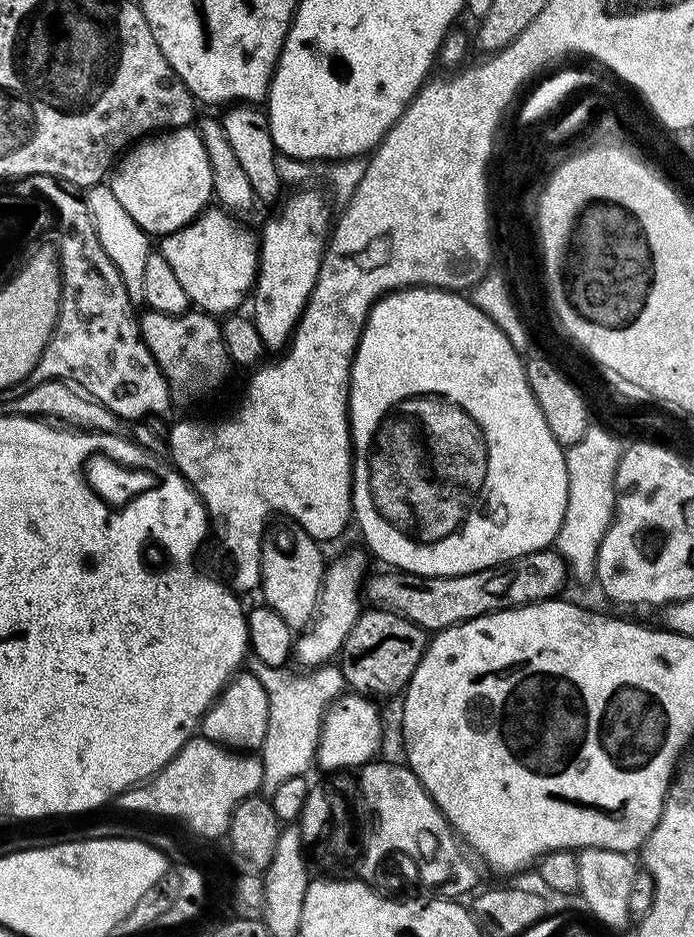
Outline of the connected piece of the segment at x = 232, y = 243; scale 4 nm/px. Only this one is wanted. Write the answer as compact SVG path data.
M211 205L208 211L200 214L193 224L183 227L165 237L162 255L167 259L172 268L176 266L206 266L220 267L227 264L240 264L252 256L260 256L259 233L252 230L246 231L235 215L219 205Z

